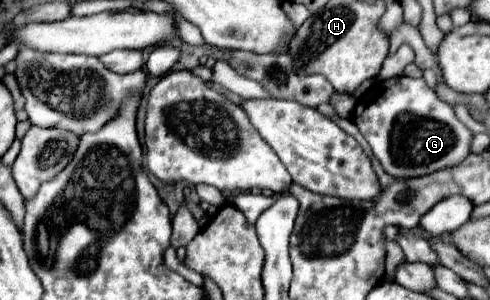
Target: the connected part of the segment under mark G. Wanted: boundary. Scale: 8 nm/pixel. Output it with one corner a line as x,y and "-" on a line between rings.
401,75
388,80
377,80
355,104
353,122
369,142
375,158
381,162
383,170
395,178
413,178
439,170
441,166
453,166
463,162
469,154
471,130
455,116
453,106
439,100
437,94
427,86
423,78
409,78

